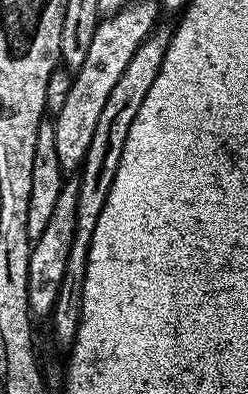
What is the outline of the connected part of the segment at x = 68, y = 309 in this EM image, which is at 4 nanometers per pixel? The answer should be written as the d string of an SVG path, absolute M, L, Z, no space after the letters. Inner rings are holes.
M159 21L149 36L132 52L132 60L128 60L128 68L116 80L108 101L100 112L100 120L96 124L96 132L92 132L92 144L88 144L88 152L80 167L78 183L78 207L76 208L76 236L72 236L72 248L68 252L68 268L64 268L64 280L60 284L60 296L54 305L52 323L54 322L54 338L63 348L74 344L74 337L82 315L82 285L84 272L88 264L88 248L92 244L92 232L96 232L96 220L104 210L108 200L108 192L112 192L112 180L116 180L116 168L120 168L120 156L124 153L124 140L128 140L128 128L132 128L132 120L136 120L136 112L140 112L140 104L144 104L144 96L148 96L148 88L152 88L156 76L160 76L160 64L164 64L164 56L168 52L168 44L174 35L174 26Z

